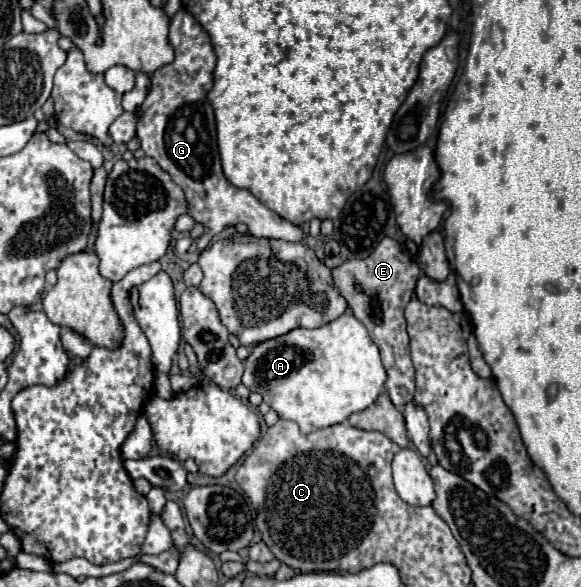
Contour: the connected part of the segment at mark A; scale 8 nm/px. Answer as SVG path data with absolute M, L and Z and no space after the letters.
M345 312L343 316L321 328L313 328L313 330L295 328L285 336L267 340L255 346L251 350L251 356L243 364L245 364L243 384L251 392L259 392L263 400L279 414L281 420L297 422L303 434L325 426L341 424L353 412L361 412L369 408L381 394L381 388L387 380L377 344L369 338L367 328L351 312Z

